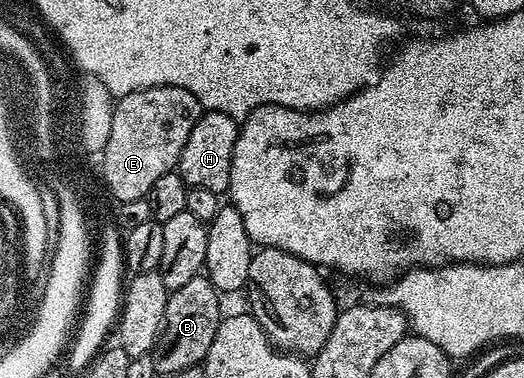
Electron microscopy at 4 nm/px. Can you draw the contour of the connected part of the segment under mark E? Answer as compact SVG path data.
M145 87L136 93L121 96L114 103L106 148L100 152L102 181L107 192L119 204L147 198L153 183L159 177L164 177L164 173L177 168L180 153L188 141L188 133L192 133L192 125L196 125L202 114L204 109L199 105L198 99L188 89L179 87Z

